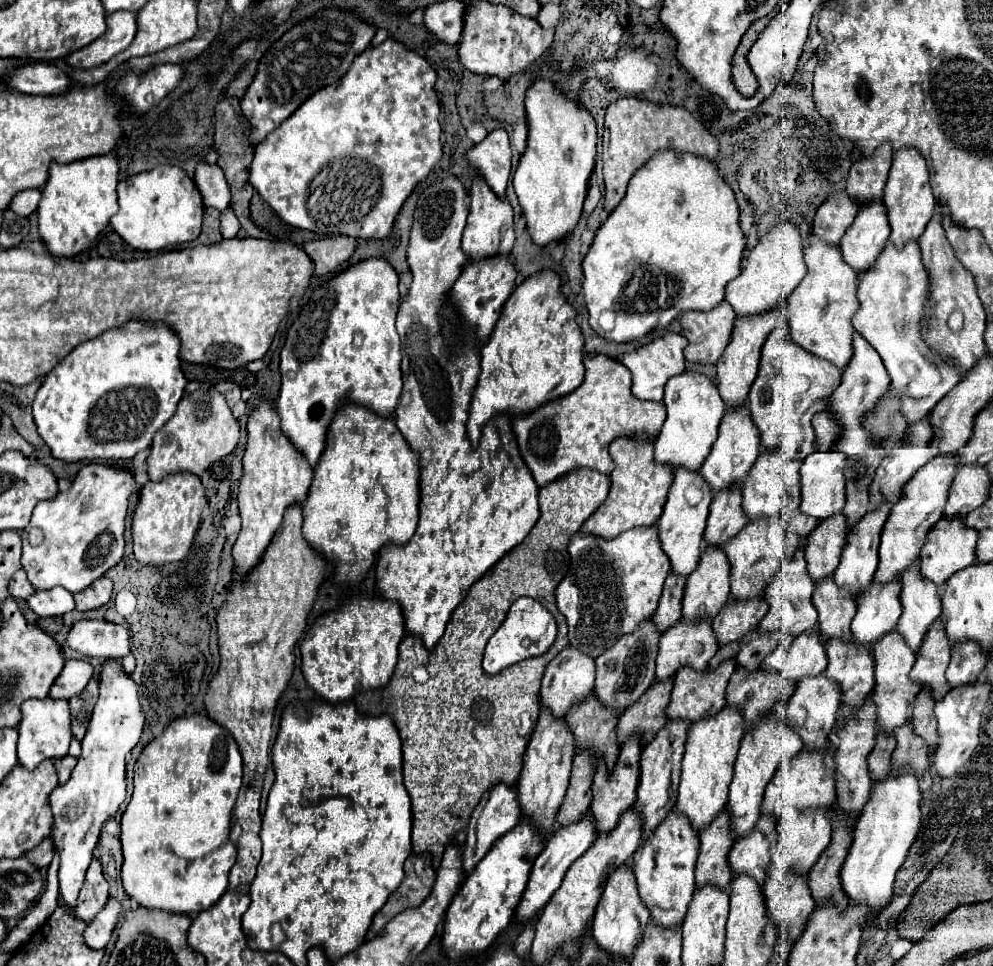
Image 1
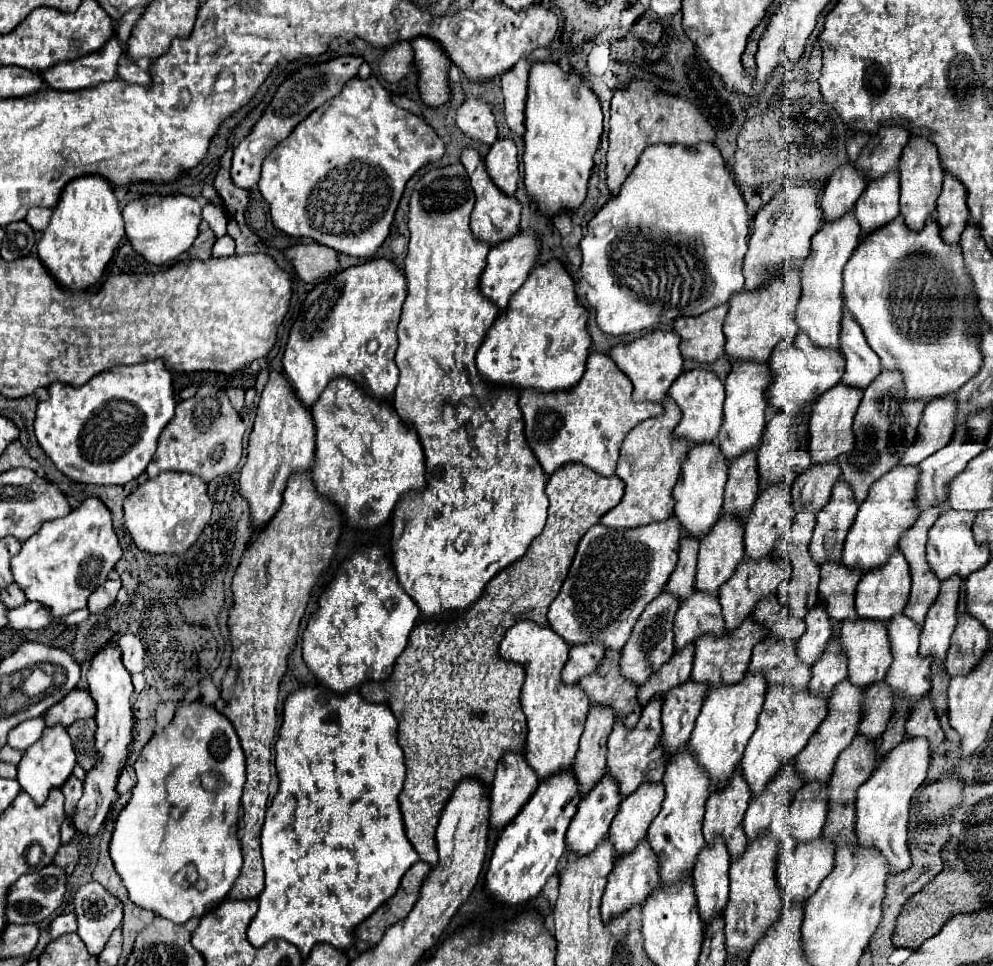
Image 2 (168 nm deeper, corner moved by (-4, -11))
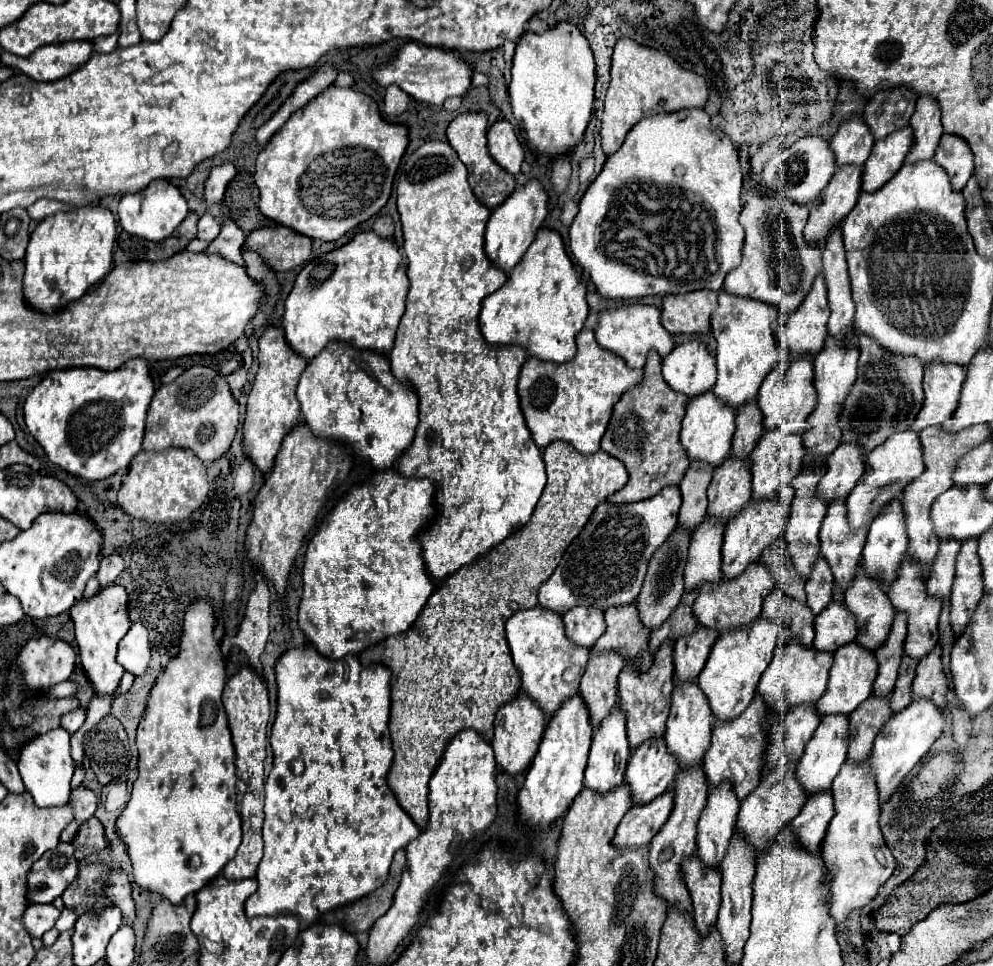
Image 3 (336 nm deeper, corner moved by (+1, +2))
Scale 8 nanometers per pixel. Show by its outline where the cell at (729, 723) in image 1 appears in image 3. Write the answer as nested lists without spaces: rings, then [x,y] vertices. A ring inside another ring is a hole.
[[[783,616],[778,623],[758,619],[748,629],[730,631],[714,643],[706,667],[698,677],[698,687],[706,695],[716,723],[728,723],[740,717],[740,713],[744,713],[744,709],[756,697],[756,685],[772,661],[772,651],[776,647],[778,637],[787,639],[790,635],[786,625],[788,621]]]

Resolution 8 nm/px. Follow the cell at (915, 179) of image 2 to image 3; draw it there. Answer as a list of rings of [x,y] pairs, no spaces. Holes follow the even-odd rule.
[[[918,97],[916,111],[910,117],[910,129],[912,129],[912,147],[904,163],[912,165],[924,159],[932,159],[942,137],[940,107],[934,103],[932,97]]]

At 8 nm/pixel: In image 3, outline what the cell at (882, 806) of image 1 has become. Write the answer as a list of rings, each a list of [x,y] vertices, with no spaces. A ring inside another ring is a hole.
[[[922,699],[922,701],[912,701],[906,709],[892,715],[890,721],[880,729],[874,741],[872,755],[868,759],[868,767],[878,787],[880,803],[886,803],[892,797],[900,781],[914,769],[914,765],[926,755],[930,745],[942,733],[942,727],[944,727],[942,709],[938,709],[930,699]]]

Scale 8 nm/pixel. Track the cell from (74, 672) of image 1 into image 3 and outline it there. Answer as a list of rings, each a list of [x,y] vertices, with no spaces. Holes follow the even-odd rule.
[[[80,705],[80,709],[62,715],[62,727],[66,727],[68,733],[76,733],[82,727],[82,723],[86,721],[86,711],[88,711],[88,707]]]

